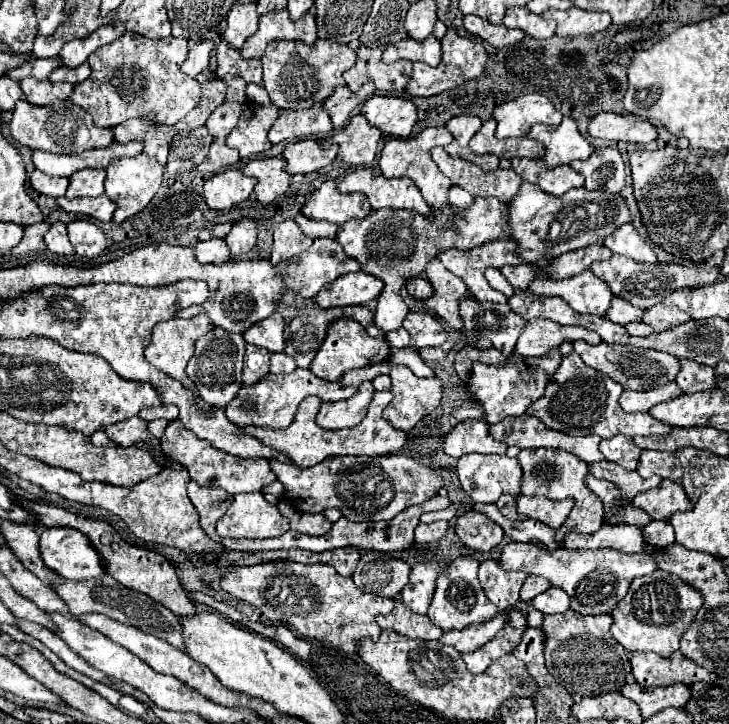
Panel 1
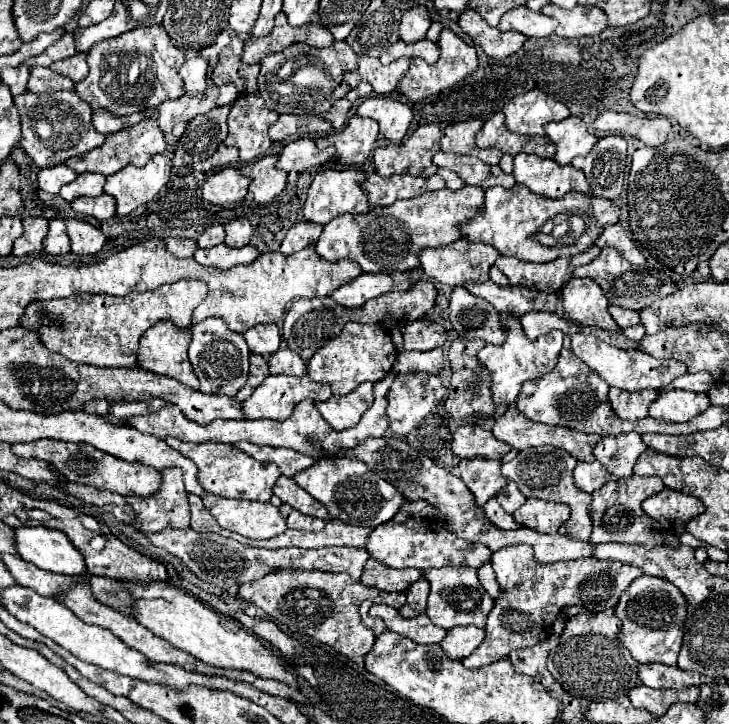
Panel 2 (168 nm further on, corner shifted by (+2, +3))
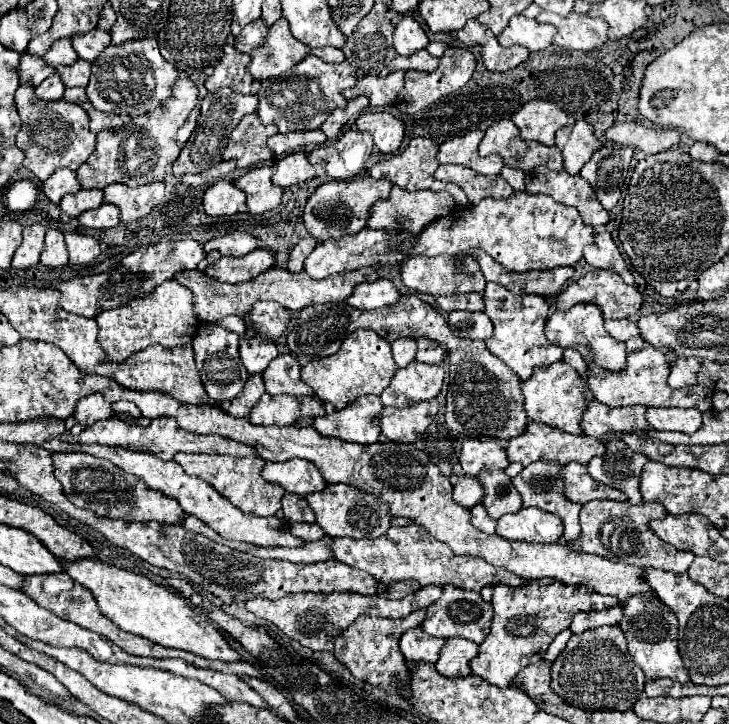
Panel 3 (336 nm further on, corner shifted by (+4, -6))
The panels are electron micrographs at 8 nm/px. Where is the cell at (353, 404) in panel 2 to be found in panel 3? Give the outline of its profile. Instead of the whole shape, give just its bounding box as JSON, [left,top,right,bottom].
[314,395,382,443]

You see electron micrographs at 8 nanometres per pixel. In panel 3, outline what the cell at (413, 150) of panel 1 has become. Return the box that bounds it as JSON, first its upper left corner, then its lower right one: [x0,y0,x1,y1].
[370,137,438,191]

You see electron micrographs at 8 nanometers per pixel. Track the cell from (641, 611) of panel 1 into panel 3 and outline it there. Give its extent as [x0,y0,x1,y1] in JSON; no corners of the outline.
[618,595,688,683]

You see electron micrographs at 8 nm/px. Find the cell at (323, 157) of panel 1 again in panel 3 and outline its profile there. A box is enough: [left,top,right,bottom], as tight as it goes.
[272,151,314,187]

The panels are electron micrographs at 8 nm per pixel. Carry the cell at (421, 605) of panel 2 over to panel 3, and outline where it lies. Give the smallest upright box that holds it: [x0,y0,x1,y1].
[334,611,426,693]

